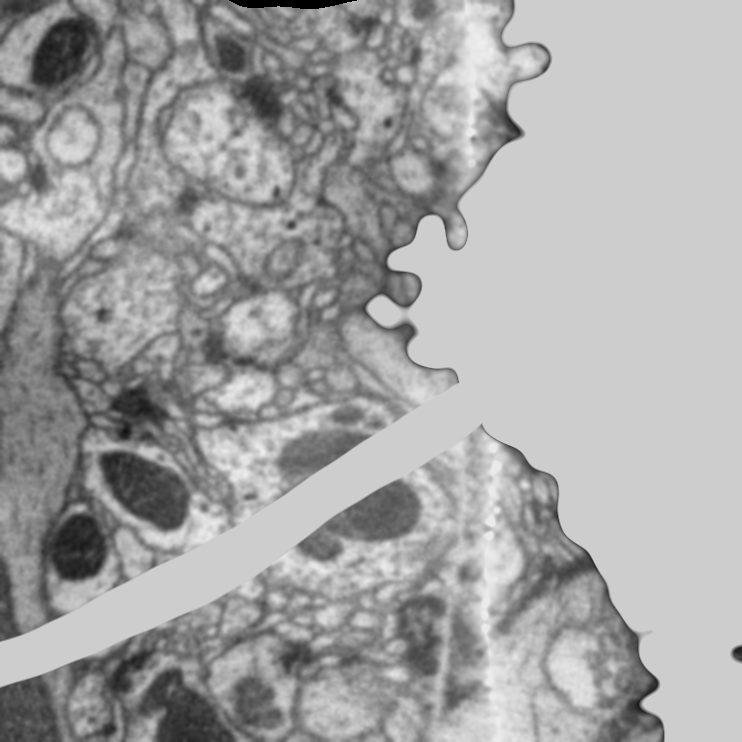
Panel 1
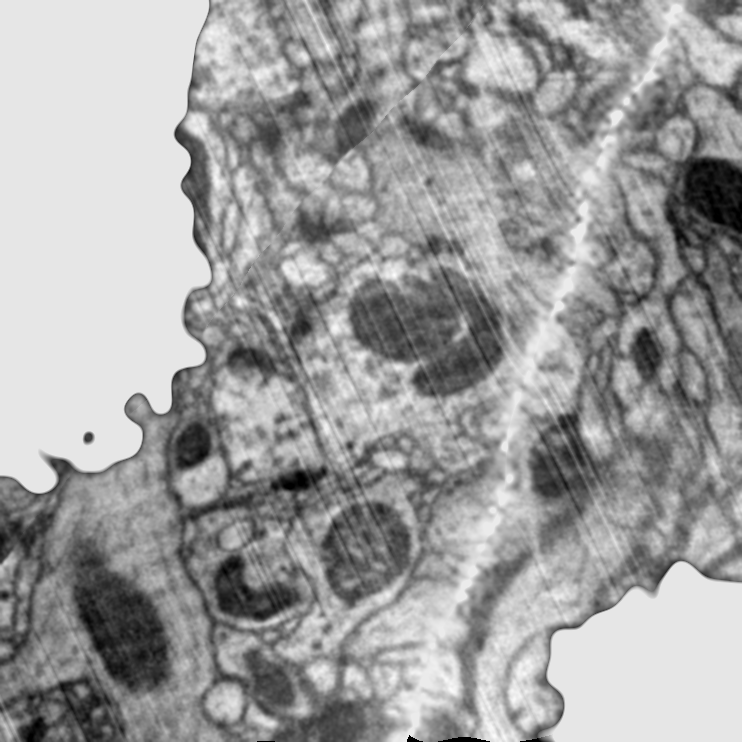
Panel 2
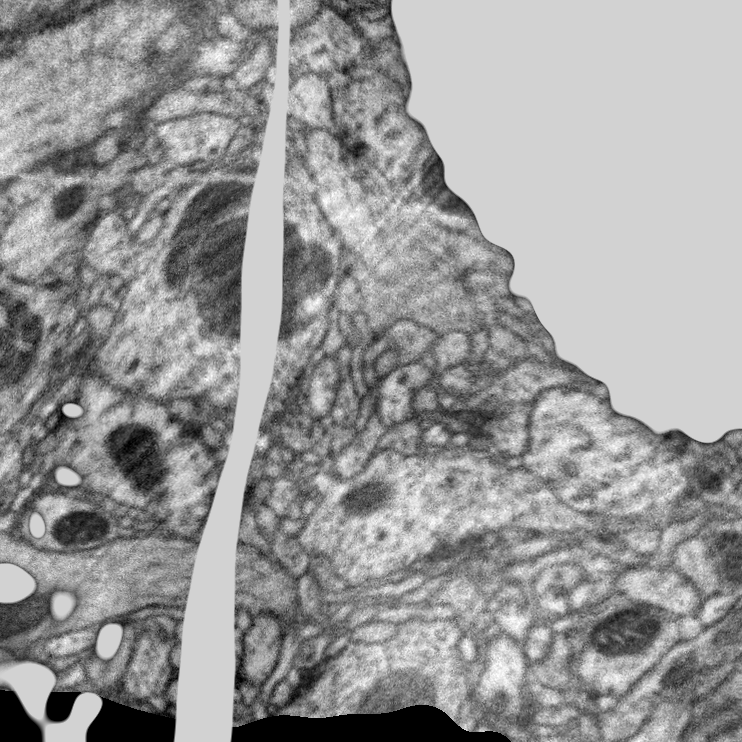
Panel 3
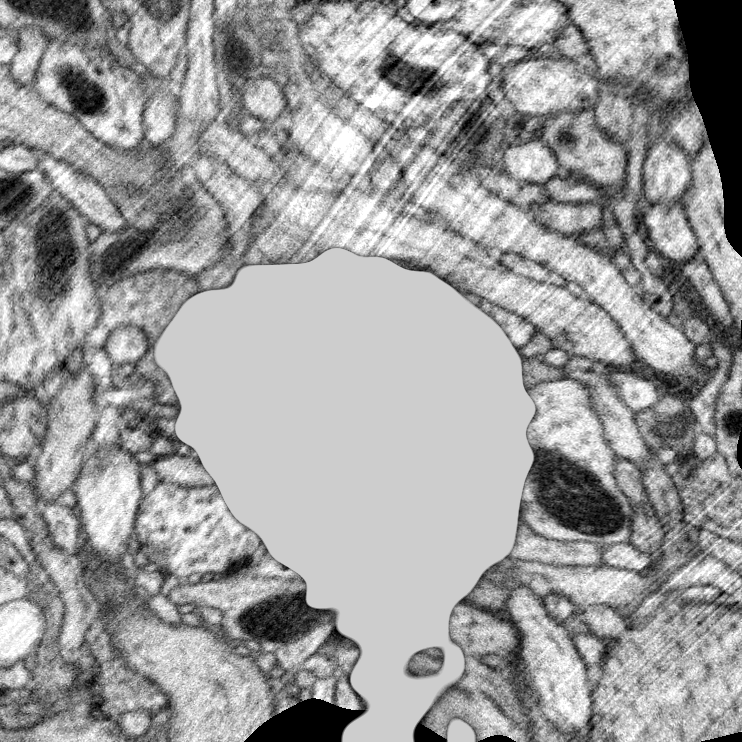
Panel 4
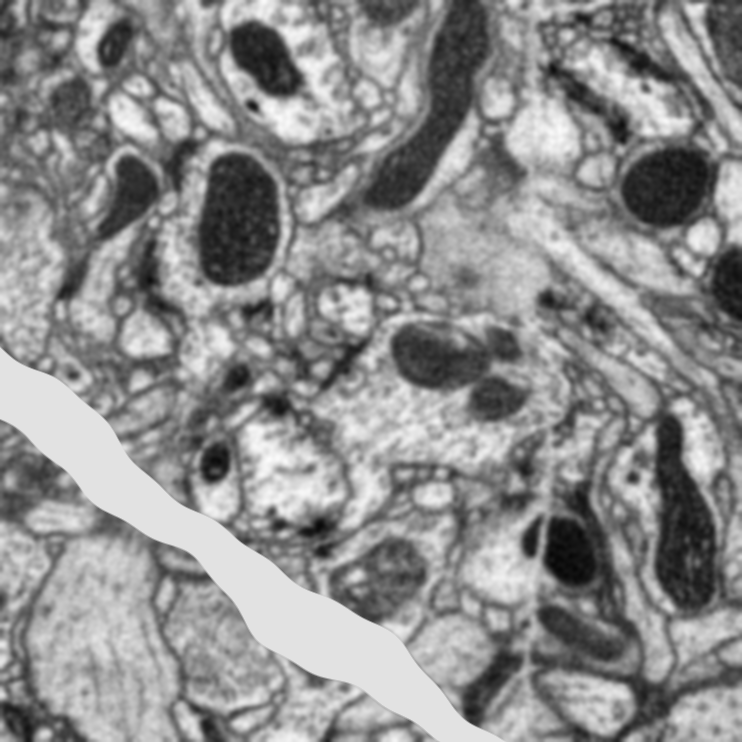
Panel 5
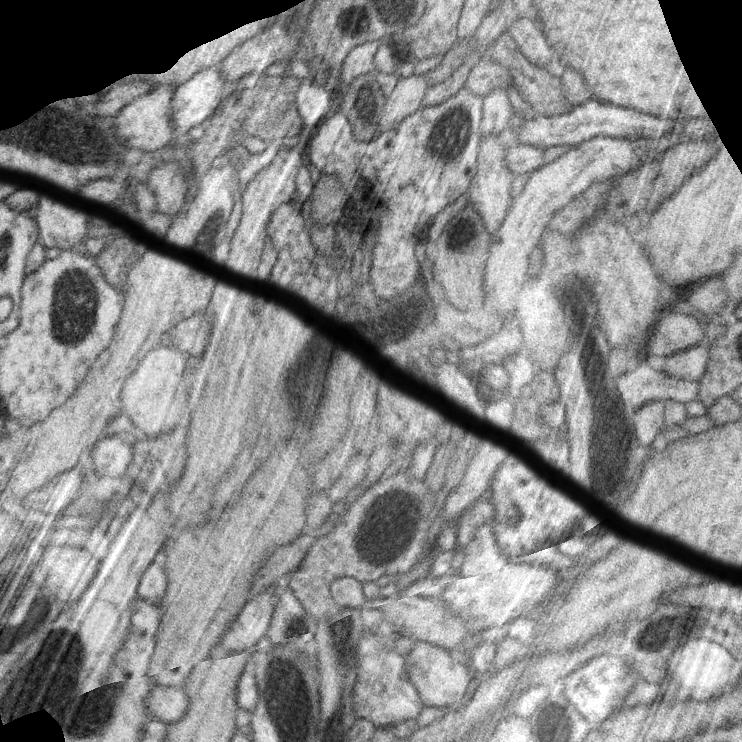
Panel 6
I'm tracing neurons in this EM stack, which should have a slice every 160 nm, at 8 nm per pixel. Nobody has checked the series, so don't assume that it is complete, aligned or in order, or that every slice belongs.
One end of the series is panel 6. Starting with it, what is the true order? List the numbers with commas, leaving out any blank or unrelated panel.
6, 4, 5, 2, 3, 1

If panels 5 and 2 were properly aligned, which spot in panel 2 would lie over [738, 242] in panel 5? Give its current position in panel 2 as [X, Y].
[708, 138]

